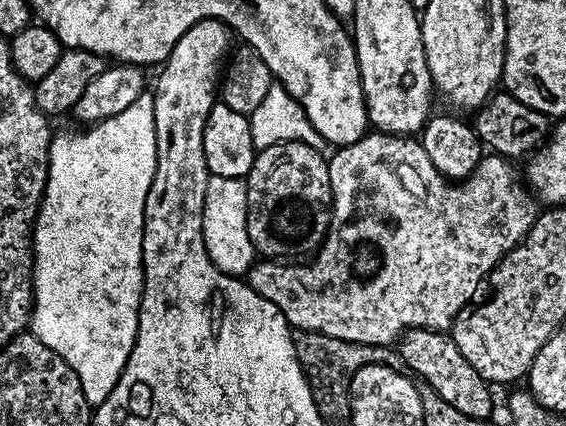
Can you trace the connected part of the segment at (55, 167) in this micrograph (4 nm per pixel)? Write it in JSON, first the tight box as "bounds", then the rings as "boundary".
{"bounds":[29,92,158,408],"boundary":[[[147,92],[140,95],[124,112],[106,118],[103,122],[93,123],[83,134],[74,134],[69,138],[66,134],[55,133],[50,144],[50,163],[46,187],[42,193],[42,203],[38,206],[38,218],[34,222],[34,305],[30,312],[29,329],[56,356],[60,356],[76,372],[80,380],[80,388],[84,388],[84,400],[88,400],[91,408],[96,408],[108,400],[108,392],[116,388],[116,380],[124,372],[124,364],[128,364],[128,356],[136,344],[138,335],[138,317],[142,303],[142,241],[144,240],[144,204],[148,196],[148,188],[156,176],[158,157],[156,156],[156,124],[154,123],[154,96]]]}

